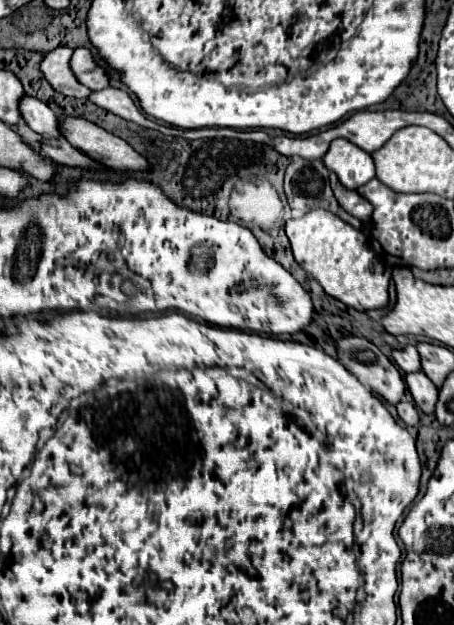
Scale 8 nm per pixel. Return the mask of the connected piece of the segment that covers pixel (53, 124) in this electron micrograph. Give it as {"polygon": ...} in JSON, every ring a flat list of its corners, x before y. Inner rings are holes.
{"polygon":[[26,95,22,99,22,103,20,103,20,111,22,111,22,117,28,123,28,127,32,131,36,131,38,135,64,139,64,133,58,133,60,119,54,115,54,111,46,103]]}

